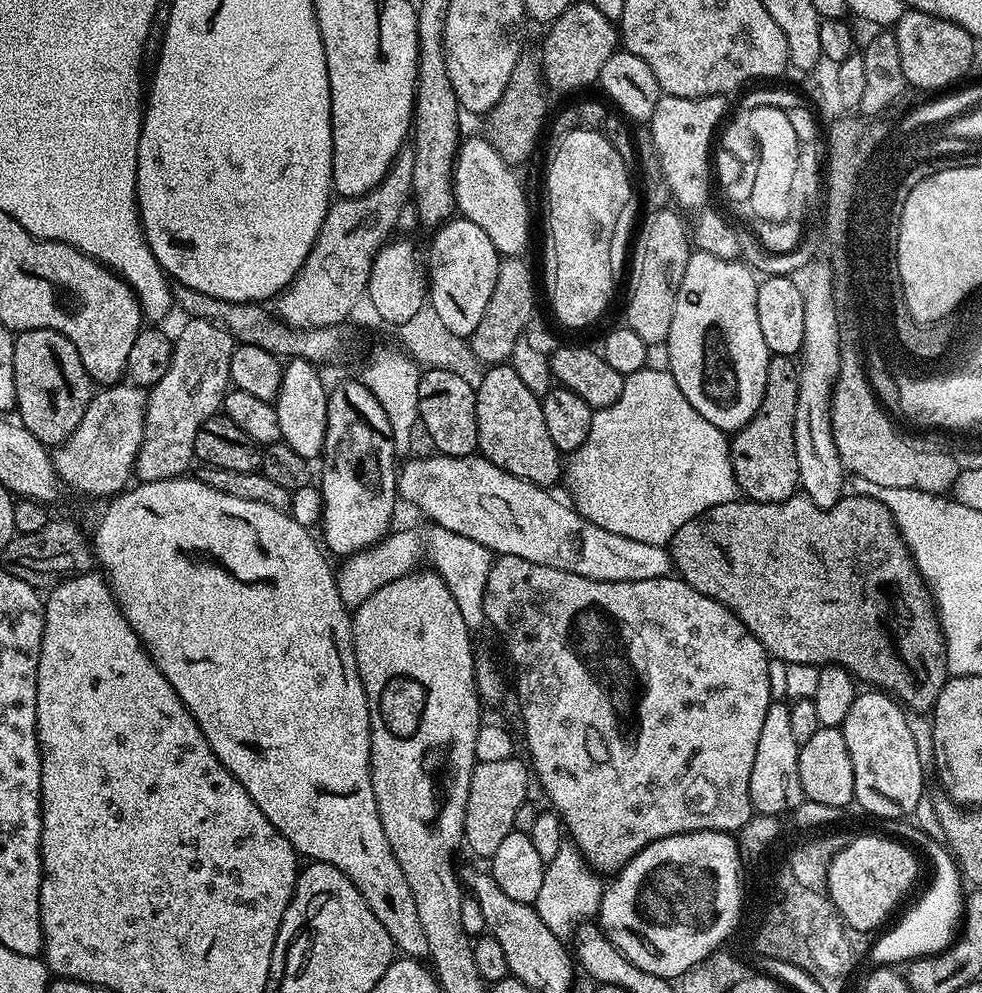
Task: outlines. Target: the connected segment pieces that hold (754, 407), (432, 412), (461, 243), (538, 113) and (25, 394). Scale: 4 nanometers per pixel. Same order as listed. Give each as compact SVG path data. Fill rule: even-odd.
M699 250L689 255L666 341L666 368L678 382L678 390L706 422L714 422L725 434L739 432L758 410L770 359L766 338L758 327L758 280L740 263Z
M428 368L418 382L419 423L428 431L432 444L441 456L470 456L477 451L476 389L467 376L450 370Z
M463 218L445 220L435 229L432 240L432 268L430 264L430 303L442 318L443 324L454 334L468 338L482 322L482 314L486 314L486 306L490 302L490 294L494 294L494 286L498 282L498 270L502 259L500 251L490 242L486 230L482 226L474 226L474 222Z
M521 55L510 74L510 82L506 82L506 90L502 90L502 98L486 116L486 139L508 164L519 166L535 150L540 127L544 124L544 115L548 112L548 100L544 97L544 92L546 93L546 85L539 59L535 55Z
M35 328L16 336L14 342L14 390L15 411L20 412L19 423L24 425L34 438L46 446L67 442L72 432L82 422L83 412L94 395L94 381L88 375L74 342L58 330Z

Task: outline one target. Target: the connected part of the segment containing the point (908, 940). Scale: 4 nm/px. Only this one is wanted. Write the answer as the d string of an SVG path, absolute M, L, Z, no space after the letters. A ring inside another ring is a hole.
M887 820L885 828L894 832L897 837L924 848L925 854L932 859L934 874L924 894L902 916L902 918L888 932L884 933L877 941L873 941L869 949L869 961L876 966L898 966L909 963L921 956L935 956L944 952L956 939L964 914L966 899L964 880L959 870L959 865L952 856L951 851L939 840L929 838L920 829L910 826L906 820Z

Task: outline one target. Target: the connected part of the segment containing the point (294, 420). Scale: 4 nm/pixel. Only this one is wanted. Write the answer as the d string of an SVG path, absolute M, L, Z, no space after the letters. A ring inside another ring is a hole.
M289 359L284 364L284 377L280 393L274 401L278 410L278 426L282 426L281 441L290 446L290 450L302 454L309 462L315 461L324 451L324 439L328 429L328 393L320 381L317 365L311 360Z

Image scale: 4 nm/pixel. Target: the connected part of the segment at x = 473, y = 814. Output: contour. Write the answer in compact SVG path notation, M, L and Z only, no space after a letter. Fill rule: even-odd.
M515 755L502 758L498 762L477 763L476 769L470 778L470 794L466 798L466 818L464 819L464 844L476 856L491 858L494 850L506 839L506 834L510 834L514 829L514 814L518 814L518 806L522 806L529 799L528 796L528 776L530 780L530 768L523 759L517 760Z

